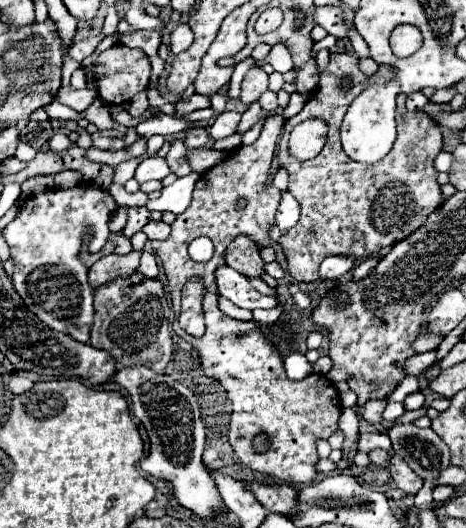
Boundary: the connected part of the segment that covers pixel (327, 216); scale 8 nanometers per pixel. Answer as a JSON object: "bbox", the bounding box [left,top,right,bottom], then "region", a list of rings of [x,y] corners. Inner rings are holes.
{"bbox":[277,53,445,281],"region":[[[331,53],[331,61],[321,73],[319,89],[311,93],[305,107],[295,117],[285,121],[277,161],[289,173],[289,193],[301,205],[301,219],[279,239],[279,243],[287,257],[287,269],[295,281],[317,281],[317,269],[329,255],[361,259],[383,253],[383,249],[419,229],[445,201],[437,183],[439,171],[433,167],[433,159],[443,147],[441,133],[425,111],[411,113],[405,109],[407,95],[403,93],[397,95],[397,139],[387,157],[373,165],[365,165],[345,155],[339,141],[343,115],[351,101],[375,81],[389,81],[387,65],[379,65],[379,71],[367,77],[359,69],[359,59],[347,53]],[[345,77],[351,81],[349,87],[341,83]],[[305,119],[323,119],[329,133],[323,151],[315,159],[295,161],[287,155],[287,141],[295,121]]]}

